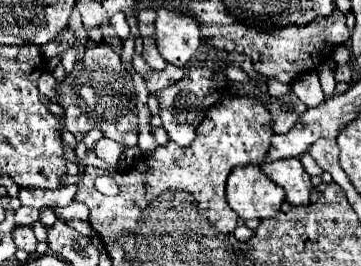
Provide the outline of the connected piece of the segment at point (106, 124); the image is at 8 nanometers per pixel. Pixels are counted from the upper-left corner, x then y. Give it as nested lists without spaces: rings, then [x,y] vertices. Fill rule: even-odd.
[[[98,45],[86,51],[84,59],[74,65],[72,75],[68,75],[60,83],[58,103],[64,107],[64,111],[68,111],[70,107],[76,109],[74,115],[84,117],[88,121],[88,127],[98,127],[100,131],[108,133],[108,139],[114,139],[116,143],[128,147],[138,145],[138,115],[134,85],[128,71],[124,69],[124,63],[108,45]],[[68,91],[74,91],[74,95],[70,95]]]

